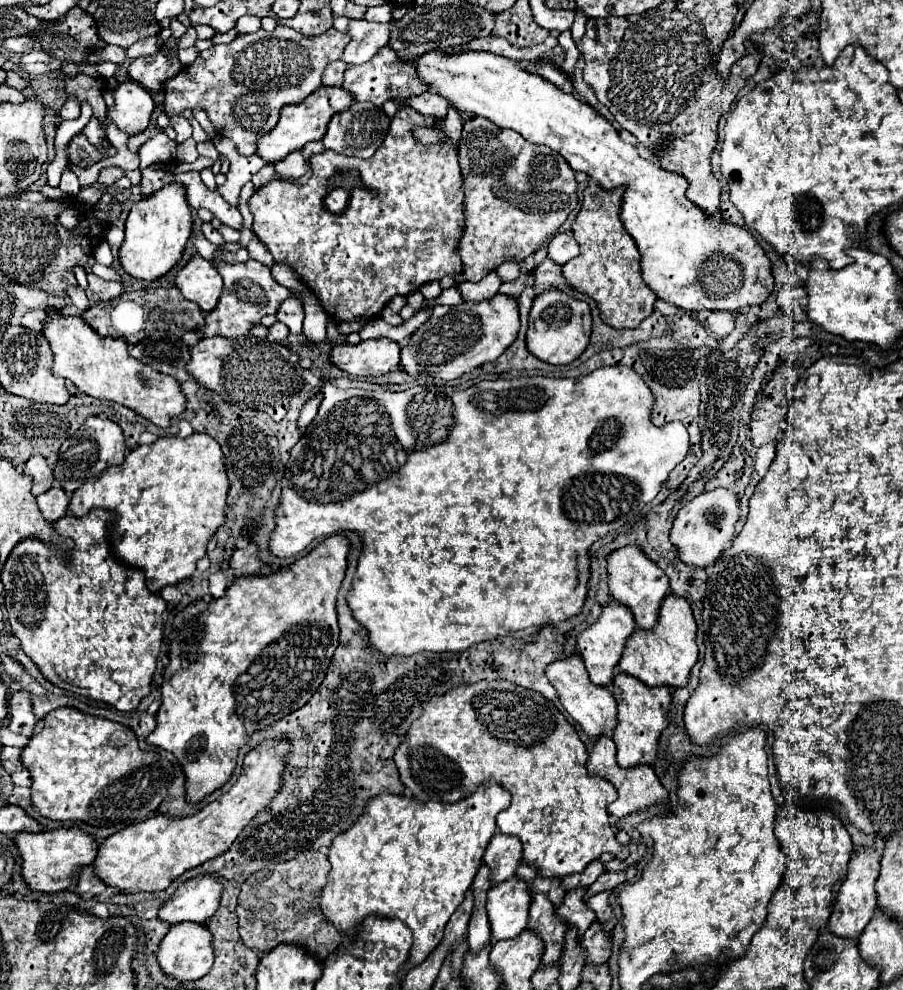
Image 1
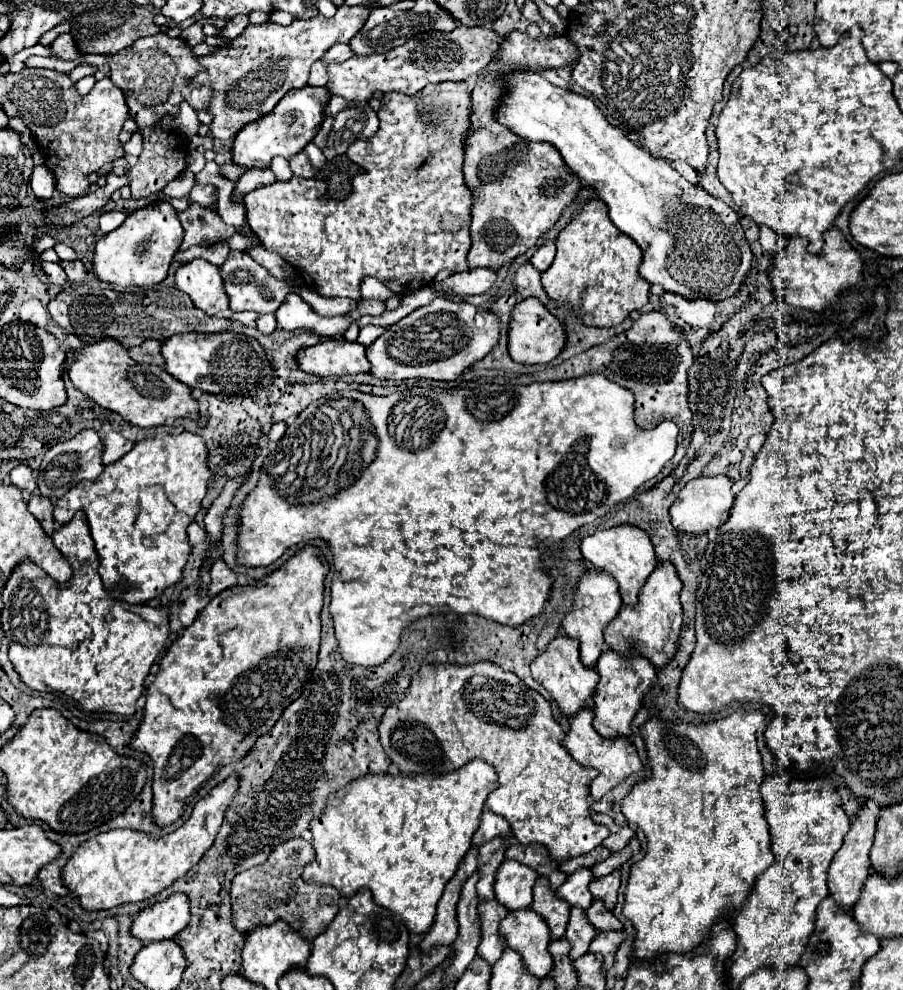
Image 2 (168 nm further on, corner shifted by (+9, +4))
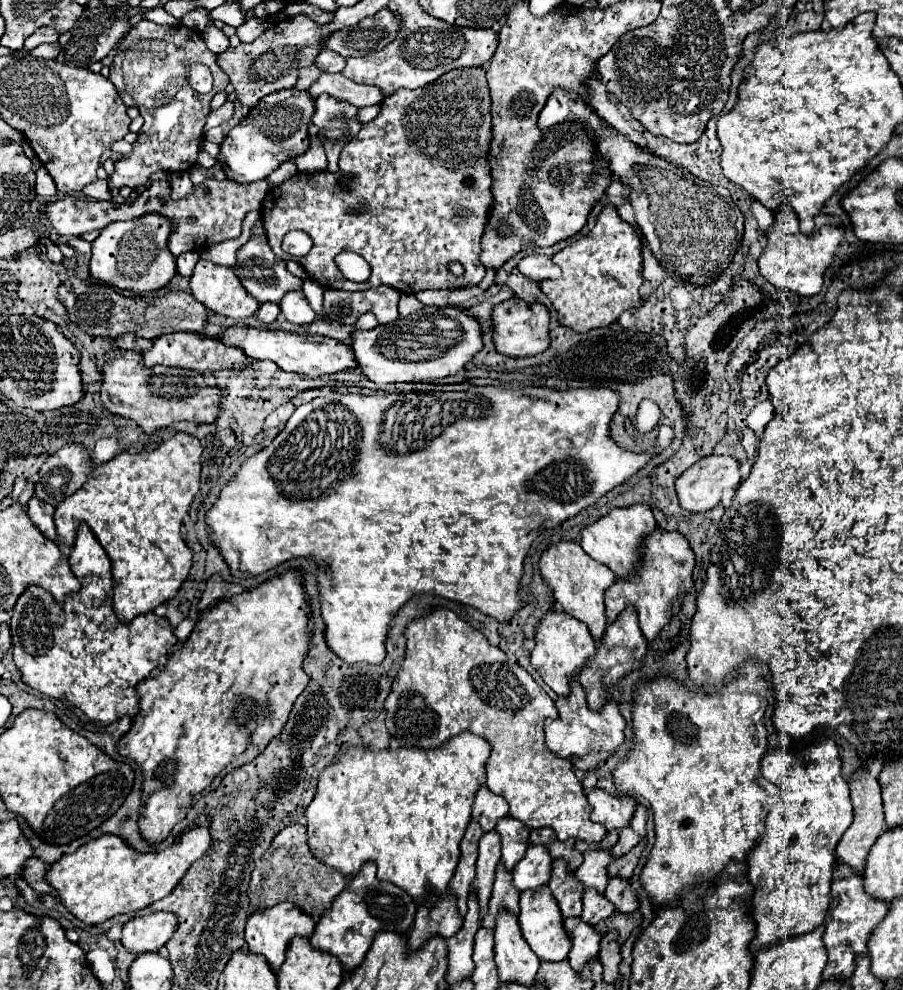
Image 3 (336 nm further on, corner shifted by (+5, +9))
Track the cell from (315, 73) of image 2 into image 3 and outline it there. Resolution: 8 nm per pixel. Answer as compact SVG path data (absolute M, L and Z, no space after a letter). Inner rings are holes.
M316 65L304 67L304 69L298 71L298 83L296 83L294 87L300 89L300 91L306 91L306 89L308 89L316 79L318 79L318 75L320 75L320 69L318 69Z

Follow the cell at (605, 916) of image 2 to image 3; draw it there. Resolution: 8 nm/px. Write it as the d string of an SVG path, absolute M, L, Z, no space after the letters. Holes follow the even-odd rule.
M612 877L608 881L604 895L616 905L616 911L620 911L620 913L630 913L630 911L638 909L638 897L636 897L636 893L632 893L628 879Z

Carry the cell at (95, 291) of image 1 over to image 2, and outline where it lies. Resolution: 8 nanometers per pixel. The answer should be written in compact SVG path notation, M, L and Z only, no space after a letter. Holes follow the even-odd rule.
M76 260L76 262L62 262L62 268L66 270L68 282L70 282L72 286L80 286L80 284L84 282L84 278L86 278L86 268L84 268L84 264L82 264L80 260Z

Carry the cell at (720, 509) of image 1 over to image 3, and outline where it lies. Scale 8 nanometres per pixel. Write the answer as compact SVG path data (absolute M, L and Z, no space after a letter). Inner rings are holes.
M708 455L676 479L676 493L686 511L714 509L724 489L740 483L740 463L732 455Z

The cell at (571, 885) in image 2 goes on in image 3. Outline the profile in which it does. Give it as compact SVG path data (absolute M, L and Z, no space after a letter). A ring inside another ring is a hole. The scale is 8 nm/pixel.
M586 851L584 853L584 863L574 871L574 875L586 885L586 887L594 887L596 891L604 891L606 883L608 883L608 863L614 857L610 855L610 851Z

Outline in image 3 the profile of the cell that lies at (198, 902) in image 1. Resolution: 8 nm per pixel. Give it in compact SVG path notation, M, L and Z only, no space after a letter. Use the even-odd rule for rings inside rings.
M158 911L130 919L122 927L122 945L136 957L142 953L158 953L176 929L176 915Z

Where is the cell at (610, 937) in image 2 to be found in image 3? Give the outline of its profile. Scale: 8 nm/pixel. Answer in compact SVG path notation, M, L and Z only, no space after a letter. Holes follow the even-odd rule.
M634 911L634 913L630 913L630 915L622 915L622 913L614 913L612 917L608 917L606 921L602 921L602 923L598 923L598 931L600 933L608 933L608 931L612 931L612 929L618 929L618 933L620 933L620 943L624 943L628 937L630 937L630 933L638 927L642 923L642 913L640 911Z

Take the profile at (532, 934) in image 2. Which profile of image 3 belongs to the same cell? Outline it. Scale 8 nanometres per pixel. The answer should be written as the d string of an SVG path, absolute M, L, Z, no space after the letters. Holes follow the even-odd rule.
M542 885L536 891L524 891L520 895L518 921L520 921L520 929L522 929L526 943L538 955L538 959L542 959L542 961L566 959L566 955L570 951L570 935L566 935L566 931L562 931L562 923L564 923L562 911L560 911L560 907L558 907L548 885Z

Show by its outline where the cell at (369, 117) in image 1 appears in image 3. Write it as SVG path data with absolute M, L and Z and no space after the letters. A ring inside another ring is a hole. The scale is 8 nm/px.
M328 93L316 97L314 103L316 103L316 111L312 115L312 123L320 129L318 135L328 155L328 171L338 171L338 155L342 147L362 127L356 119L358 109L342 99L334 99Z

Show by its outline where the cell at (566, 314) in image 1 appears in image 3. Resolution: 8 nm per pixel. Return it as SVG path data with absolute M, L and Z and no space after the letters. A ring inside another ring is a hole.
M512 297L502 303L498 303L492 309L492 339L496 345L496 351L508 357L526 357L526 355L536 355L548 349L548 323L550 323L550 313L544 305L532 303L528 305L526 301Z

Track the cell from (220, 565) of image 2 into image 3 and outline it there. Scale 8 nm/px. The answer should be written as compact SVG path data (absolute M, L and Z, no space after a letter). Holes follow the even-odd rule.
M212 575L208 581L206 581L206 589L200 597L200 603L198 603L198 611L204 611L206 607L210 607L212 603L216 603L218 599L226 599L226 597L232 597L236 593L242 593L244 587L242 585L234 585L234 583L226 583L222 581L220 575Z

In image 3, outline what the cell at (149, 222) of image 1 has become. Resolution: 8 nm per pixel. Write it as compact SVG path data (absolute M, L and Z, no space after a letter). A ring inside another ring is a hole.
M158 213L142 215L126 223L116 221L106 225L92 241L90 277L124 291L134 291L138 295L166 287L176 275L176 257L168 251L170 231L172 223Z

